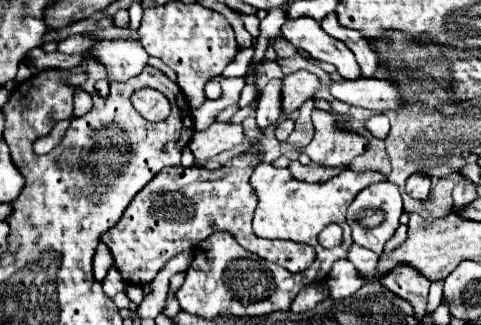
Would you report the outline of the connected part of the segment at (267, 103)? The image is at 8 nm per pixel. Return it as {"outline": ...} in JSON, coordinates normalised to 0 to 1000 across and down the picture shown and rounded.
{"outline":[[[563,243],[563,249],[551,262],[551,274],[543,280],[538,335],[534,335],[534,385],[538,385],[538,391],[568,385],[568,378],[576,378],[576,366],[584,360],[584,348],[588,348],[584,268],[588,268],[588,249],[584,249],[584,243]]]}

